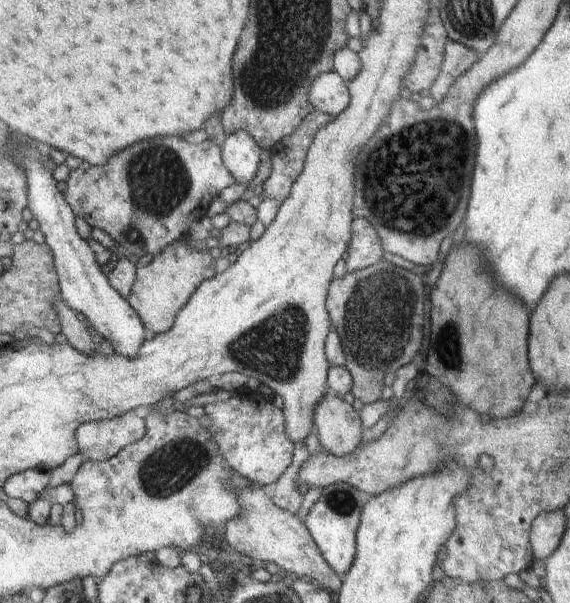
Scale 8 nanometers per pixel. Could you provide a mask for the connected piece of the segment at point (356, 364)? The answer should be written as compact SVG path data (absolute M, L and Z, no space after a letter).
M381 259L363 271L347 272L347 275L341 279L334 277L328 285L326 308L332 329L340 337L340 344L346 357L345 367L354 381L350 389L353 397L359 399L364 405L381 400L385 375L395 373L404 365L409 365L419 354L421 339L423 339L423 323L425 323L423 319L427 317L427 293L423 291L421 279Z

